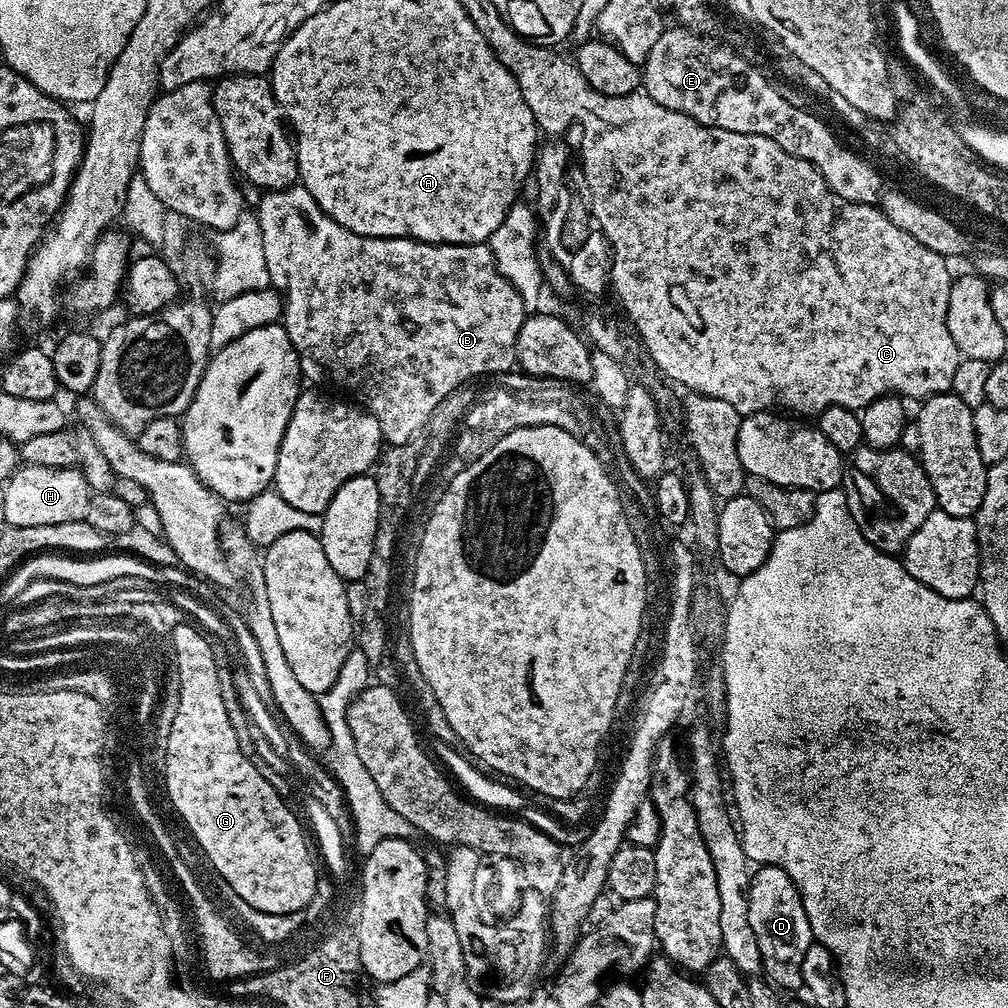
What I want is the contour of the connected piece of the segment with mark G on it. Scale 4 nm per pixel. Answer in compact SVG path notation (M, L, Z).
M185 625L179 628L172 641L181 651L180 674L184 682L180 714L167 743L168 784L172 796L180 812L195 828L204 848L211 853L216 867L235 885L237 892L251 900L255 910L278 915L303 913L314 898L317 865L308 857L308 844L304 841L300 820L288 809L289 805L274 790L274 786L258 774L247 752L238 746L238 734L234 734L234 726L230 726L226 706L222 703L222 686L218 686L216 665L218 653L212 649L213 641L199 627L186 630Z

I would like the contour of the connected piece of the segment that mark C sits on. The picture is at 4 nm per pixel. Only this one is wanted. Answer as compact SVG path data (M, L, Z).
M637 90L627 94L612 94L612 108L586 108L586 140L578 140L578 150L580 150L580 168L583 183L586 185L586 195L592 199L592 213L594 218L598 218L600 229L604 231L604 238L608 241L610 249L610 288L616 291L616 296L620 299L620 304L624 307L624 312L628 315L630 323L636 327L636 332L640 335L640 340L644 343L644 348L648 351L648 356L673 380L676 384L681 384L684 390L688 392L699 392L701 396L718 398L734 410L741 414L751 414L754 412L770 412L785 408L785 413L796 414L792 412L801 412L809 418L815 417L822 410L830 406L842 406L859 410L865 408L870 402L874 402L880 396L895 394L901 398L907 398L909 401L923 402L929 396L936 396L939 392L946 392L951 389L954 382L954 370L958 370L961 362L960 348L954 342L952 331L948 325L948 307L952 301L950 290L954 279L953 269L946 259L939 256L934 250L922 246L918 238L906 234L899 226L894 226L890 218L876 206L870 204L859 204L850 202L830 190L830 186L818 174L818 170L810 162L802 158L794 158L794 154L786 154L778 142L770 138L762 138L758 134L734 134L734 130L722 130L714 126L706 126L678 110L670 110L666 106L658 106L654 98L650 98L643 91Z

